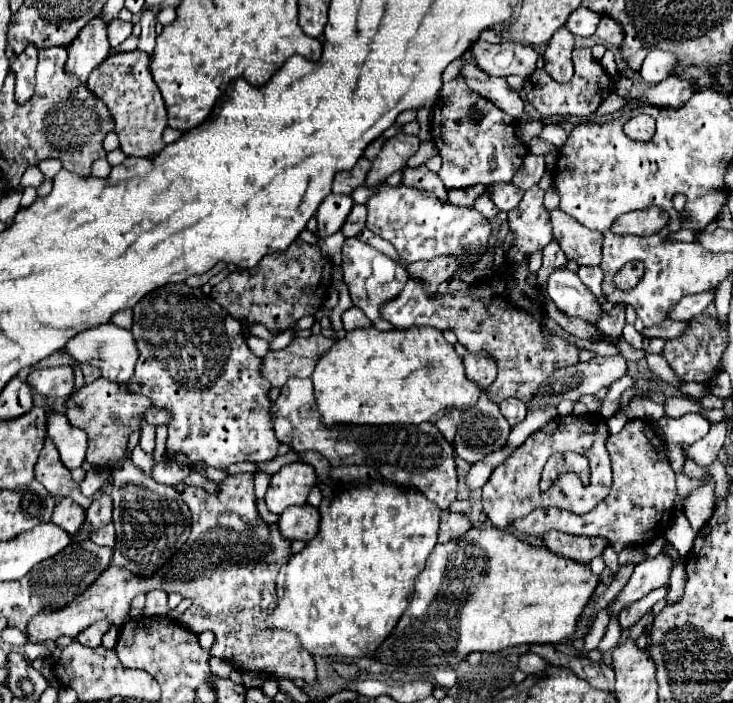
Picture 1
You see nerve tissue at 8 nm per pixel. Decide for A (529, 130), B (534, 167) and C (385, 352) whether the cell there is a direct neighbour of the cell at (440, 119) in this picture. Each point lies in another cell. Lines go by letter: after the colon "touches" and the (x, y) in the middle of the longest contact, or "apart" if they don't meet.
A: touches (519, 136)
B: touches (519, 166)
C: apart

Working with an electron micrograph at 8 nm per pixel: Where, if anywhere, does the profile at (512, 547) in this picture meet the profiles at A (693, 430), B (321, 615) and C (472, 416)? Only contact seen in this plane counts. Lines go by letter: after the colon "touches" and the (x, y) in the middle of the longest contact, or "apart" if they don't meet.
A: apart
B: touches (409, 602)
C: apart

